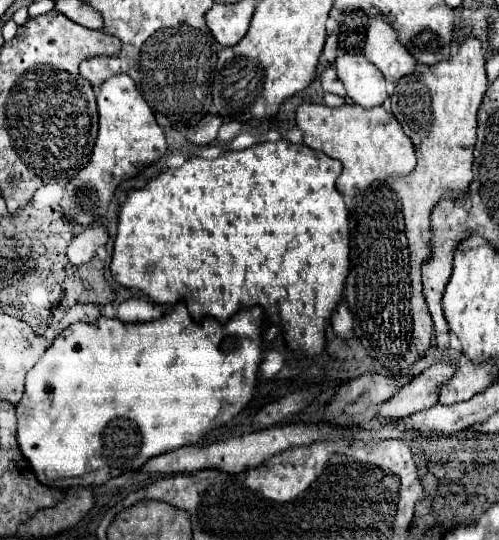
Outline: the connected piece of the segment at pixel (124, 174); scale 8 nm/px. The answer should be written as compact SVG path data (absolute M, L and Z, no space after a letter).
M115 75L107 79L99 87L97 107L99 107L99 135L95 141L91 161L79 173L79 183L71 183L67 195L59 203L63 217L83 227L93 225L95 221L107 215L107 207L121 181L135 177L141 169L155 163L167 151L165 135L131 77Z

